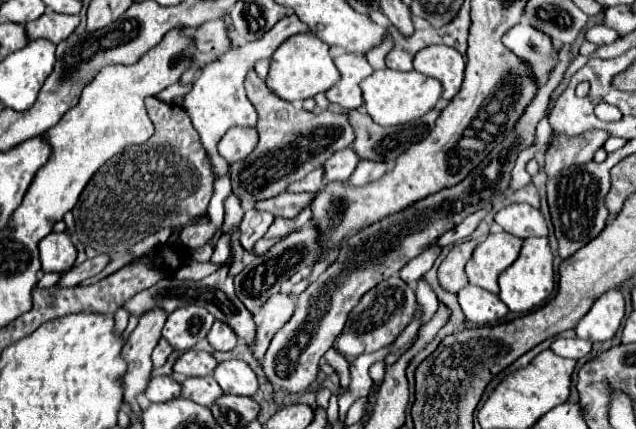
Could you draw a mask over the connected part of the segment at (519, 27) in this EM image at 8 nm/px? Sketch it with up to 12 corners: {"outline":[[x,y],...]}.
{"outline":[[524,22],[502,42],[540,80],[558,62],[552,40]]}

